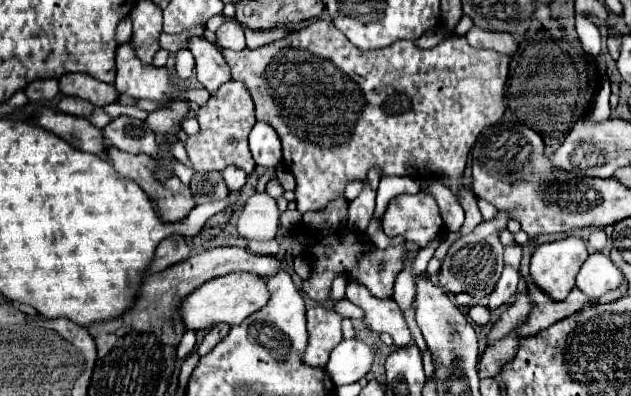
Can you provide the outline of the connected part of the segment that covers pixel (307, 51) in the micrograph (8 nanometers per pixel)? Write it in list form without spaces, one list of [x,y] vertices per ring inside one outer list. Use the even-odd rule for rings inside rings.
[[[315,20],[311,26],[289,34],[287,38],[279,40],[279,42],[271,42],[263,48],[257,50],[221,50],[223,58],[227,60],[231,72],[233,72],[233,80],[241,80],[243,84],[247,84],[247,88],[251,90],[253,102],[255,102],[255,112],[257,112],[257,120],[259,122],[267,122],[271,124],[275,130],[279,130],[279,138],[283,142],[283,162],[285,166],[295,174],[297,178],[297,188],[295,188],[295,196],[297,196],[297,210],[301,214],[313,210],[319,212],[321,208],[325,208],[331,200],[335,200],[335,196],[343,194],[345,184],[351,180],[361,180],[367,176],[367,172],[375,166],[383,168],[385,174],[395,174],[395,176],[415,176],[415,180],[425,180],[425,178],[449,178],[451,182],[451,192],[457,194],[457,180],[461,176],[461,172],[465,170],[467,164],[467,156],[471,146],[475,144],[477,136],[481,134],[483,128],[493,126],[495,122],[501,120],[503,112],[505,112],[505,102],[503,102],[503,90],[505,90],[505,82],[507,82],[507,68],[509,68],[509,58],[501,56],[495,50],[477,50],[471,48],[467,44],[465,38],[461,36],[451,36],[447,40],[443,40],[441,44],[437,44],[431,50],[419,50],[411,40],[398,40],[381,50],[359,50],[355,48],[347,36],[343,32],[339,32],[331,22],[325,20]],[[353,100],[363,100],[363,106],[357,110],[355,114],[351,114],[351,102]]]

